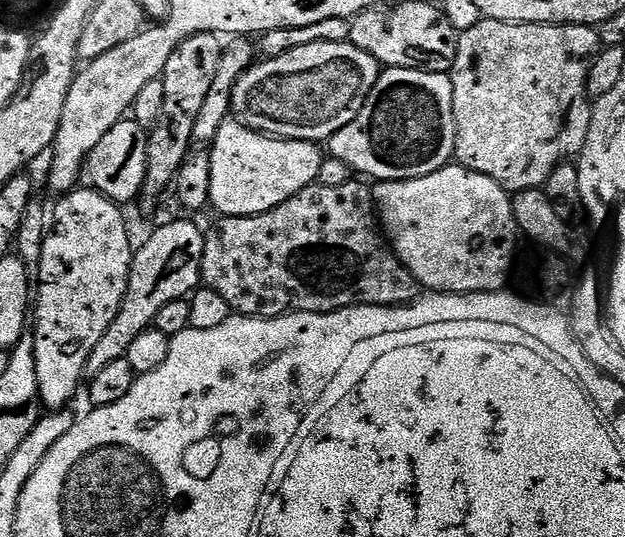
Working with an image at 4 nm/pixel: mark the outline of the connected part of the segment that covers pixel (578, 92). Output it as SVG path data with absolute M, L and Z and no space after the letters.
M482 18L472 29L461 32L458 36L458 48L456 49L456 61L454 68L449 71L452 81L452 105L456 117L456 149L454 159L457 166L466 167L470 171L480 173L492 181L496 181L508 193L519 191L532 191L541 188L546 178L561 163L573 160L581 155L582 147L588 137L588 129L592 125L592 113L594 108L588 94L588 75L590 65L595 55L600 50L598 32L593 26L585 23L509 23L508 21L496 21L495 19Z

